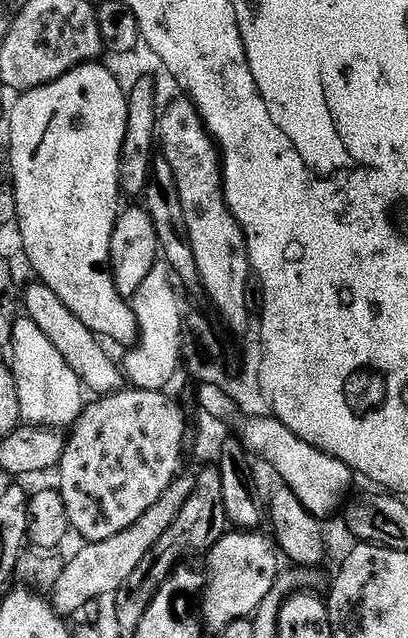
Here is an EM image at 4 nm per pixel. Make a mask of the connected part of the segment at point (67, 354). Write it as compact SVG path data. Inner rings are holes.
M34 284L28 287L27 294L24 297L22 294L22 308L25 310L26 316L30 317L33 323L37 323L37 327L41 327L45 339L49 339L49 343L53 343L53 347L57 347L57 351L61 351L61 359L65 359L65 363L69 363L69 367L73 367L73 371L79 376L79 382L83 384L84 390L91 392L92 389L95 395L118 393L119 390L122 390L125 385L124 370L118 360L115 362L103 350L104 342L91 333L89 327L85 327L64 306L57 299L57 295L53 295L53 291L49 291L47 285Z

